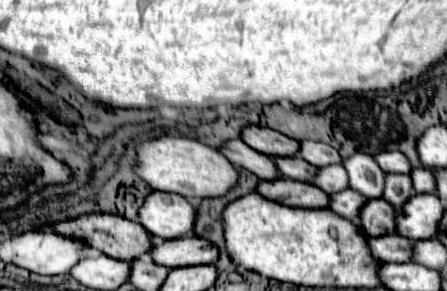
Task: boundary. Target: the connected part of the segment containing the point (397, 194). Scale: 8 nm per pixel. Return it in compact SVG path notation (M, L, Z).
M387 175L383 199L395 207L401 207L405 199L411 197L411 191L413 191L413 181L409 175Z

